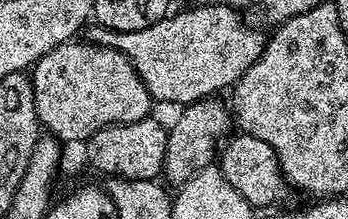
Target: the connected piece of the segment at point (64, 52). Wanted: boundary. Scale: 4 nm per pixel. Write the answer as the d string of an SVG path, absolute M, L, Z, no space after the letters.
M85 39L65 41L59 47L47 51L47 55L43 55L37 60L36 65L32 66L31 80L37 120L46 134L56 137L62 143L68 143L68 141L84 143L91 135L95 135L95 131L108 125L141 121L144 117L150 116L149 108L154 108L155 105L143 79L126 57L117 49L106 45L95 45Z

